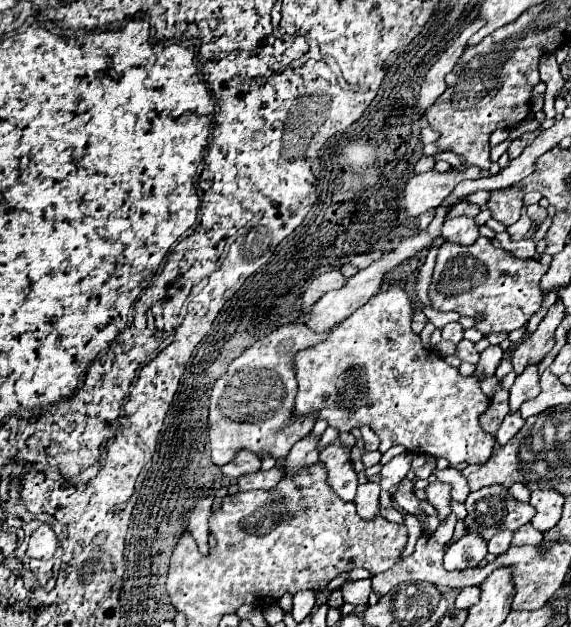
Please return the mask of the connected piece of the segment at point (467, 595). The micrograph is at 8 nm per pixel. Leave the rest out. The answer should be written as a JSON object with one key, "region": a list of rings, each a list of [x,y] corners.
{"region":[[[465,587],[457,595],[457,609],[469,609],[479,599],[479,587]]]}

